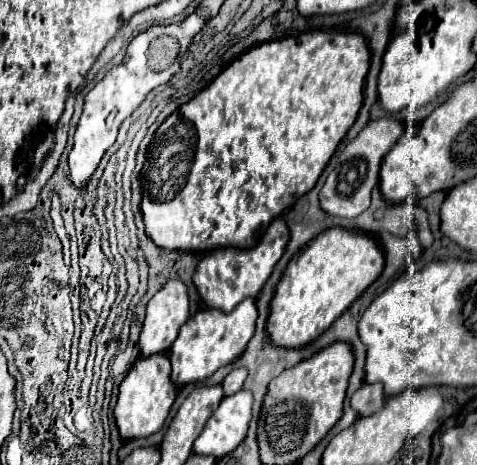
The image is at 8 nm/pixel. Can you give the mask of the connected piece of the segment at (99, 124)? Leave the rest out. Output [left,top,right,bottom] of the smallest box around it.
[69,25,179,189]

